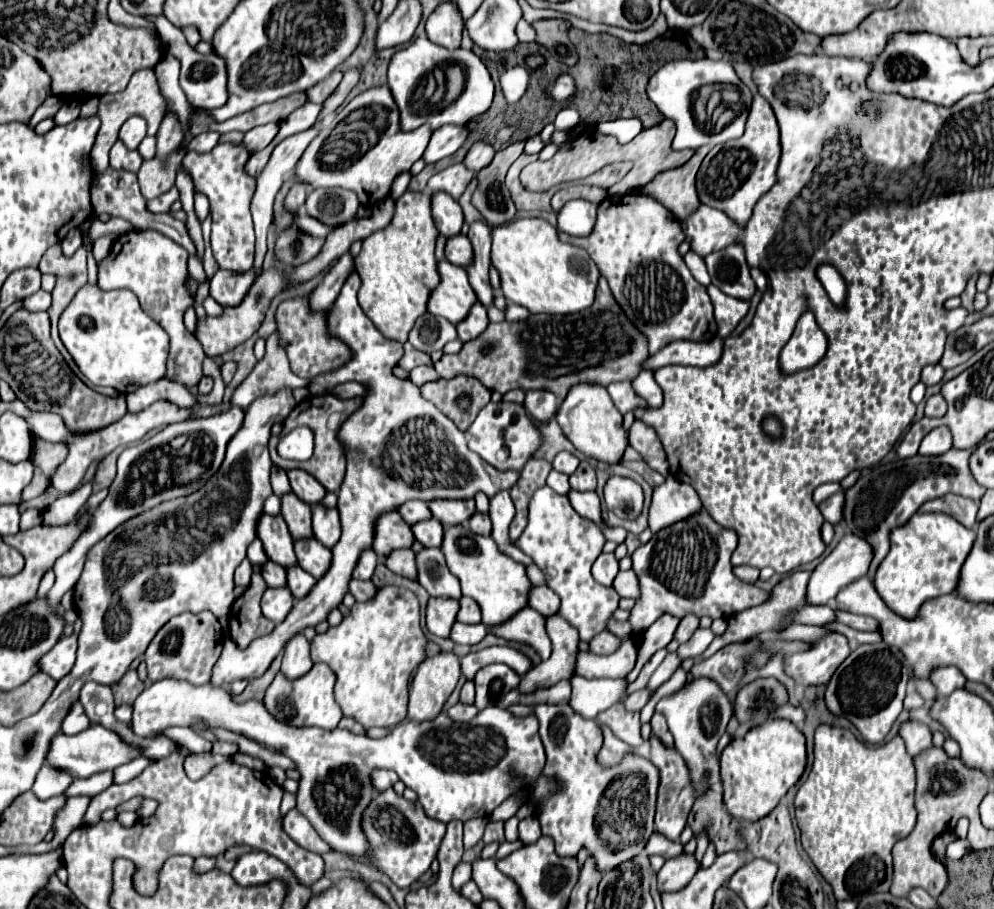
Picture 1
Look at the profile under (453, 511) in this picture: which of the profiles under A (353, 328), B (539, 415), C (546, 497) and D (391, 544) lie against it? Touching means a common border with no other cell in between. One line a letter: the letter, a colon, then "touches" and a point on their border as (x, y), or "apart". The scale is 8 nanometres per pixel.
A: touches (450, 498)
B: apart
C: apart
D: apart

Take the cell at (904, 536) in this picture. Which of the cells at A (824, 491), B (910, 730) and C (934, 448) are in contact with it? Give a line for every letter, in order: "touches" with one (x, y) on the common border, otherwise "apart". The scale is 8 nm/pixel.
A: apart
B: apart
C: apart

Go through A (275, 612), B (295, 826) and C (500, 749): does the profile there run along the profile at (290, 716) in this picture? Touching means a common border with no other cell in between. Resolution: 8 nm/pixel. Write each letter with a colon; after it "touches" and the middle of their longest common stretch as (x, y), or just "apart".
A: apart
B: apart
C: touches (294, 725)

